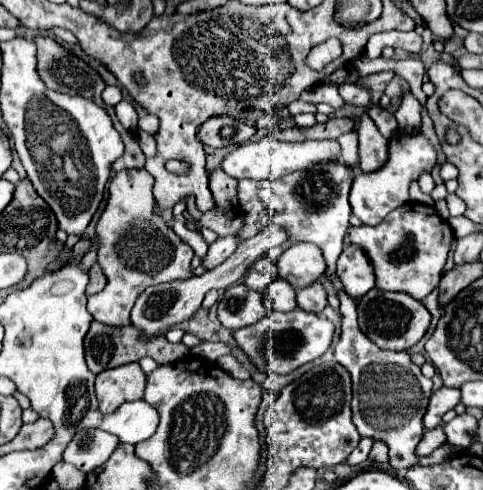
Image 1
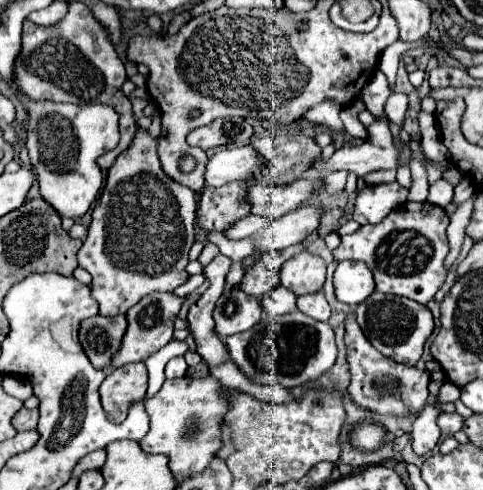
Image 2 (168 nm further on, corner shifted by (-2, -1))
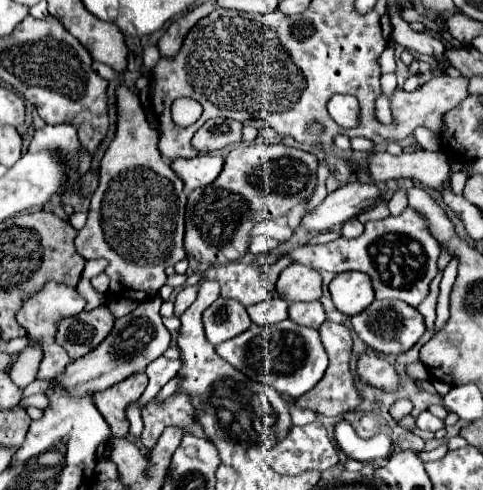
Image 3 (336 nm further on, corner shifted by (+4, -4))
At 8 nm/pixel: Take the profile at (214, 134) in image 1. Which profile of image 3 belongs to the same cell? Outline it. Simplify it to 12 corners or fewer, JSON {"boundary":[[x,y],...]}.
{"boundary":[[209,119],[195,133],[199,153],[241,141],[241,123]]}

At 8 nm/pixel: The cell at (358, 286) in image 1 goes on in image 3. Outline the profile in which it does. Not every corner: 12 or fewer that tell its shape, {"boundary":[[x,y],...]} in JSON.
{"boundary":[[339,273],[329,285],[335,307],[357,315],[373,303],[365,273]]}

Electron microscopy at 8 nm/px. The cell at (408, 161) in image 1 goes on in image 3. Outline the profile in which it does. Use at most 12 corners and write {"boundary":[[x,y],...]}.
{"boundary":[[352,218],[341,227],[341,237],[355,239],[363,233],[363,223]]}

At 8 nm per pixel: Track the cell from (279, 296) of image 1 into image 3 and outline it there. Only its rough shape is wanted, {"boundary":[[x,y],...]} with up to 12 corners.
{"boundary":[[271,297],[247,307],[255,325],[269,327],[287,319],[289,303]]}

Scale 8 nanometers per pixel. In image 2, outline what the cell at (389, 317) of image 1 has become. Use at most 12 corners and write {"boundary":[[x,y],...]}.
{"boundary":[[373,292],[357,324],[383,356],[415,366],[433,332],[427,306]]}

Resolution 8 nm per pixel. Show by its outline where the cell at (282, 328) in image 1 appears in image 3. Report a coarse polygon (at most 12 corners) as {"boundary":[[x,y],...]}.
{"boundary":[[289,319],[217,347],[235,369],[293,399],[313,389],[327,353]]}

